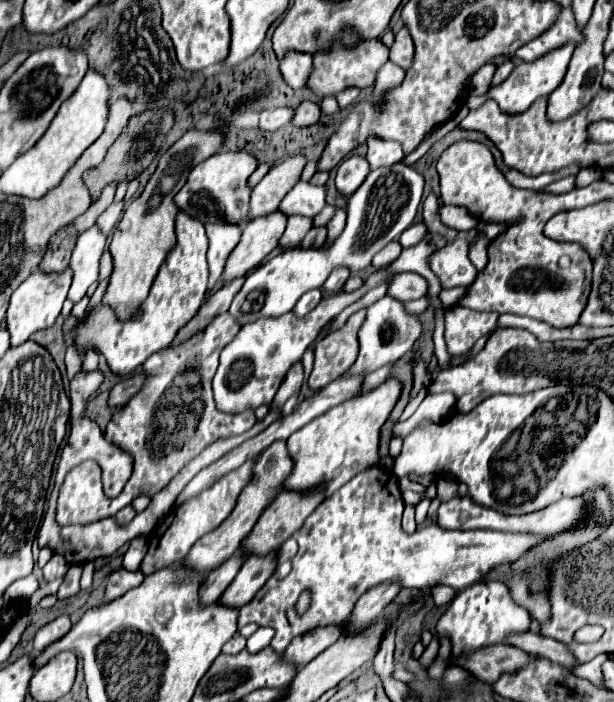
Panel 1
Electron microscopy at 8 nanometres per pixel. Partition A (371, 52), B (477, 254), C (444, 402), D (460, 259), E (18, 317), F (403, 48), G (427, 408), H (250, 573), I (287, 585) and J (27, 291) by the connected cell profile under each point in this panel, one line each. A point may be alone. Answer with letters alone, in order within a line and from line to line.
A
B
C G
D
E J
F
H
I

